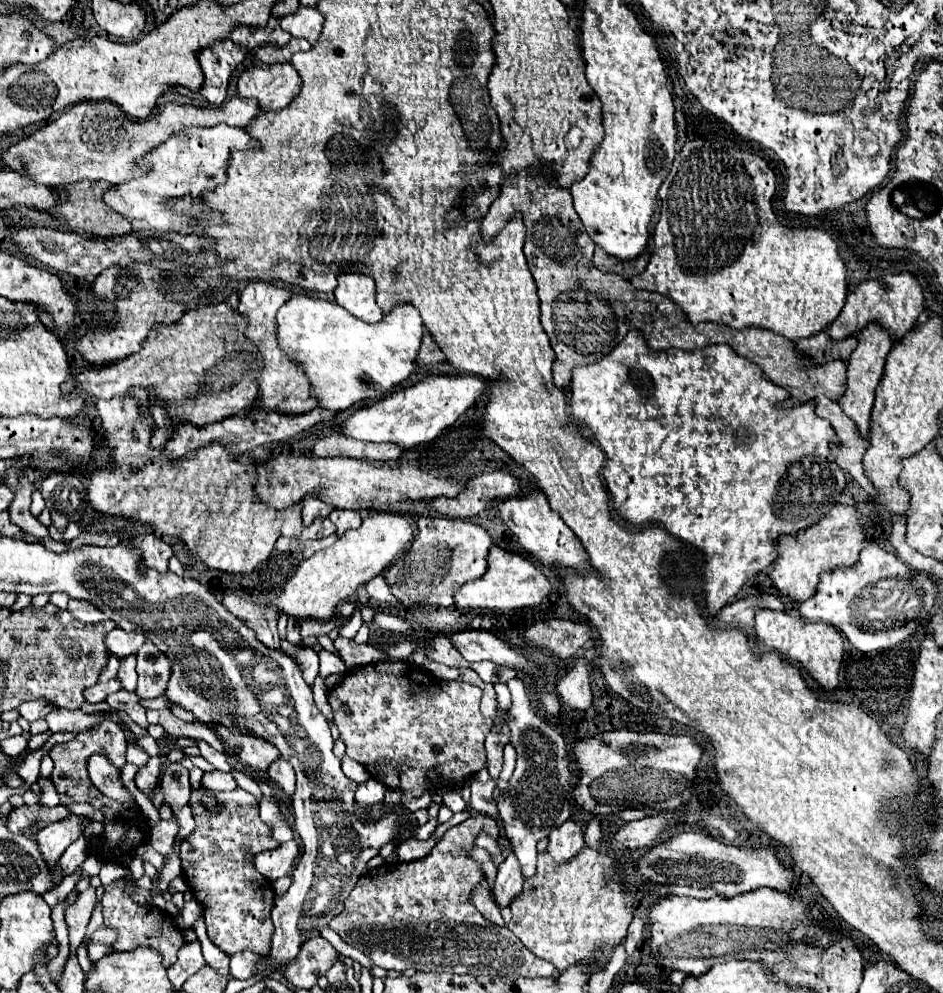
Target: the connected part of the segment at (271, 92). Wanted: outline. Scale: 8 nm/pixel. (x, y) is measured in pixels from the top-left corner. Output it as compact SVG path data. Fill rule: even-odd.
M291 62L249 68L237 82L239 96L259 98L261 110L285 108L301 88L301 76Z

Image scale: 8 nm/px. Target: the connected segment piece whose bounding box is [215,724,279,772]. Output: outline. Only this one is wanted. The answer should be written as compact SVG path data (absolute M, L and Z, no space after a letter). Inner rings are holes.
M215 726L221 740L227 744L229 750L233 750L245 766L249 766L255 772L265 772L267 766L273 762L275 756L279 756L279 750L275 746L259 736L253 736L247 732L245 726Z

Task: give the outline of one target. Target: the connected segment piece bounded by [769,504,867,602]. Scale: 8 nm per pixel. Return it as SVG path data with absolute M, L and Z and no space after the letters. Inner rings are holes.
M835 504L821 522L789 536L783 534L783 538L779 538L779 558L773 564L769 576L783 596L791 596L793 600L803 602L817 592L817 584L823 572L855 566L865 544L867 536L857 510L851 506Z

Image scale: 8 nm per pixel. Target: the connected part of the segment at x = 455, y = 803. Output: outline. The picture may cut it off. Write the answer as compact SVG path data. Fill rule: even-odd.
M451 790L451 792L445 792L445 794L443 794L443 804L445 804L445 806L449 806L455 814L457 814L457 812L461 812L461 810L465 808L463 798L461 798L461 796L459 796L459 792L455 792L455 790Z

